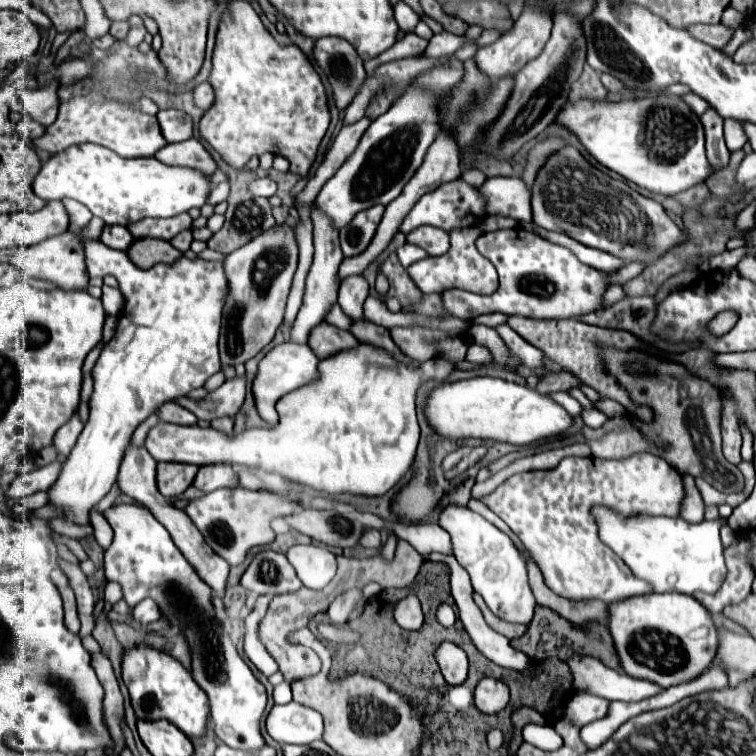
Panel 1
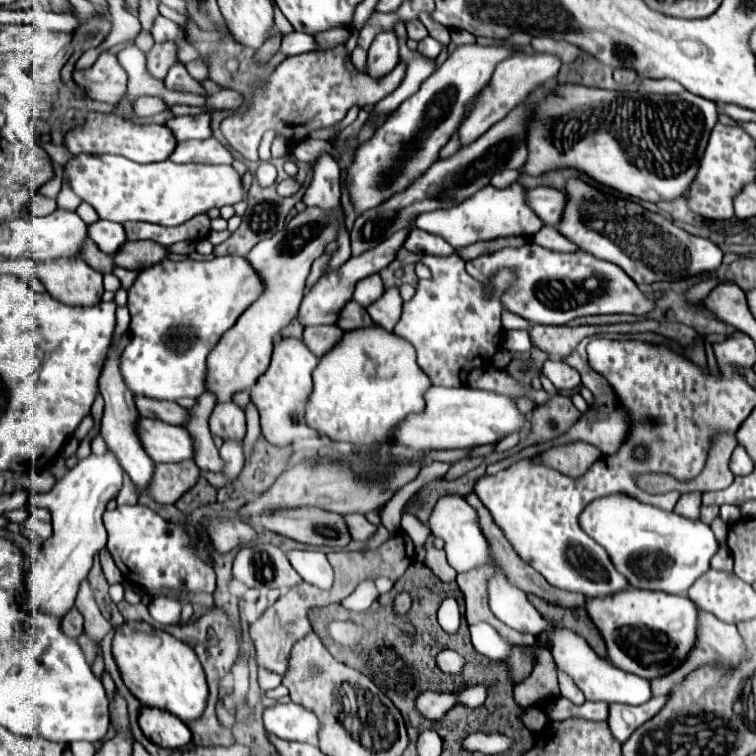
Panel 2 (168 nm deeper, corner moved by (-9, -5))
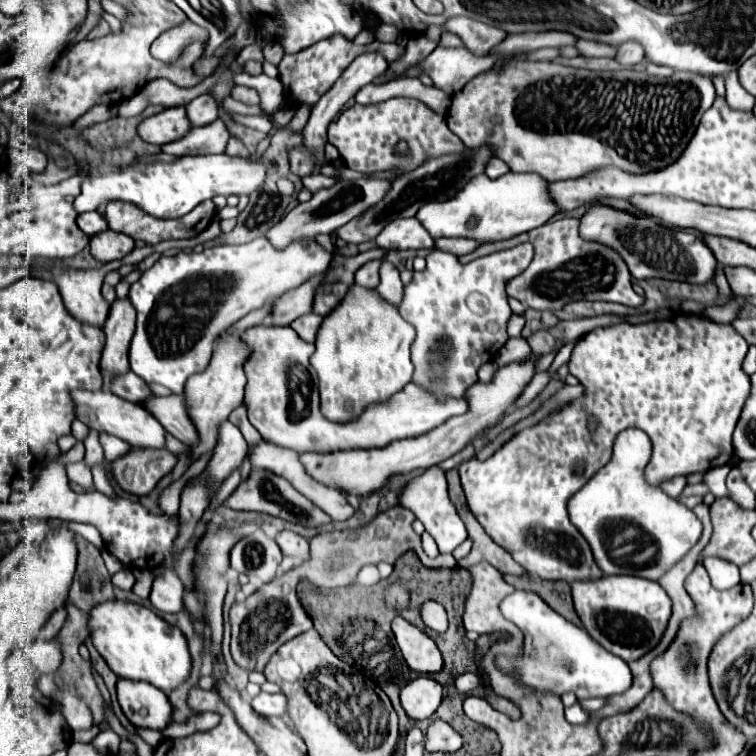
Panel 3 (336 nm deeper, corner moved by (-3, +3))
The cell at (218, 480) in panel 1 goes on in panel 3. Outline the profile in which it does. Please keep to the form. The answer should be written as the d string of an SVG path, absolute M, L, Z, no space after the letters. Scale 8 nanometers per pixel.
M172 394L166 398L150 398L150 402L144 402L144 408L152 412L152 416L160 418L162 426L168 428L168 432L178 438L180 442L194 448L200 442L198 430L188 414L188 404L184 394Z

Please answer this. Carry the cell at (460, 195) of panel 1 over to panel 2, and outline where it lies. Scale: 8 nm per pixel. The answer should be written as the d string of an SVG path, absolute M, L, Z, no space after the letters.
M512 182L502 190L486 186L452 210L434 210L420 214L416 218L416 226L444 238L452 248L462 248L480 240L494 240L500 236L534 236L544 226L544 222L528 206L526 188L520 182Z

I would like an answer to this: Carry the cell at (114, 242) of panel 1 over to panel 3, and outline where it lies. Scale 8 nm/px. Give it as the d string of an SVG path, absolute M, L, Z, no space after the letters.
M88 212L88 214L80 214L78 220L76 220L78 228L86 234L86 236L96 236L104 230L108 230L108 222L102 214L98 212Z

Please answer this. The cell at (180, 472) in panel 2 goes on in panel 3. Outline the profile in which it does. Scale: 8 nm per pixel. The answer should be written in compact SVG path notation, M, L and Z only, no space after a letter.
M132 448L124 458L112 464L118 484L136 496L150 494L156 484L174 470L178 458L168 450L142 450Z

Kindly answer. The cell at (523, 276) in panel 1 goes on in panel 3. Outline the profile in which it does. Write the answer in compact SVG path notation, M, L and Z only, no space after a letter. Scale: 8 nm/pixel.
M562 218L556 222L546 222L540 228L534 228L530 232L524 232L520 236L514 236L510 240L502 242L490 242L482 244L478 250L460 256L458 260L462 264L468 264L480 256L486 256L490 252L514 248L518 244L530 242L534 246L534 258L530 266L516 276L512 282L508 282L506 292L510 298L520 300L524 306L534 310L562 310L570 302L578 300L602 300L602 302L618 302L624 306L642 306L644 296L638 296L632 288L632 276L624 264L624 260L616 254L616 250L610 250L608 246L602 246L598 242L584 242L578 234L578 220L576 218Z

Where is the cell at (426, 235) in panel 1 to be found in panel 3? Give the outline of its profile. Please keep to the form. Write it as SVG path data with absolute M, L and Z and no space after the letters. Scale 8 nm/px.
M402 218L390 222L378 234L376 244L384 250L416 250L416 248L434 248L434 238L416 218Z

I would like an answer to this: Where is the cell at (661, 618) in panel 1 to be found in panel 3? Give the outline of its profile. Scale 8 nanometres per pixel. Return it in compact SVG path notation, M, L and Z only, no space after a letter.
M602 576L600 580L574 582L572 598L586 632L626 662L634 662L656 648L672 616L672 600L666 590L658 582L638 576Z

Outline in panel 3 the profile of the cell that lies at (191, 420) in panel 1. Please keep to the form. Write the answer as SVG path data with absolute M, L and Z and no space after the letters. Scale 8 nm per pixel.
M126 372L122 376L112 378L108 382L108 388L116 396L120 396L124 400L130 400L130 402L136 402L136 404L144 404L146 400L150 400L154 396L150 386L142 378L138 378L136 374L132 374L132 372Z

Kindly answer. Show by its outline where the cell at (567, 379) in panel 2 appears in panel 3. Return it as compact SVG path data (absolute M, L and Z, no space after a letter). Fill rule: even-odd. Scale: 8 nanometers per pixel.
M680 314L680 318L670 320L676 322L616 324L608 328L596 328L582 336L572 350L568 370L580 380L580 384L586 388L586 394L580 400L560 408L538 426L522 430L492 458L484 462L472 458L458 466L472 514L484 526L488 536L506 552L510 552L512 558L530 574L540 576L542 580L564 580L568 584L576 580L598 580L604 576L592 556L590 544L570 522L566 504L600 468L610 462L612 444L620 430L634 426L650 436L652 458L644 470L650 486L660 488L664 482L676 476L710 470L730 460L732 432L750 394L750 376L742 370L748 342L744 342L744 338L730 324L716 324L704 316ZM588 414L596 416L600 422L596 432L590 432L586 426ZM580 458L586 462L586 470L582 476L576 476L572 464Z

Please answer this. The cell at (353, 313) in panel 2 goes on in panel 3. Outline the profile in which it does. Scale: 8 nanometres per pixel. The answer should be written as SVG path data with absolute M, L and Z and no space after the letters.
M372 248L368 252L362 252L358 256L334 256L330 264L328 278L324 284L318 288L316 298L314 298L314 312L320 316L328 316L348 294L348 290L354 286L354 274L356 270L366 264L368 260L378 260L384 258L386 250L382 248Z

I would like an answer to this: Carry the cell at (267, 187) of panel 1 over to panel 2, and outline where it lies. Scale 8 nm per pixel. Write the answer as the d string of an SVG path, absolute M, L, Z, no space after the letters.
M286 178L286 180L282 180L282 182L278 184L278 194L282 194L282 196L292 196L292 194L298 192L298 188L300 188L300 184L298 184L294 178Z

